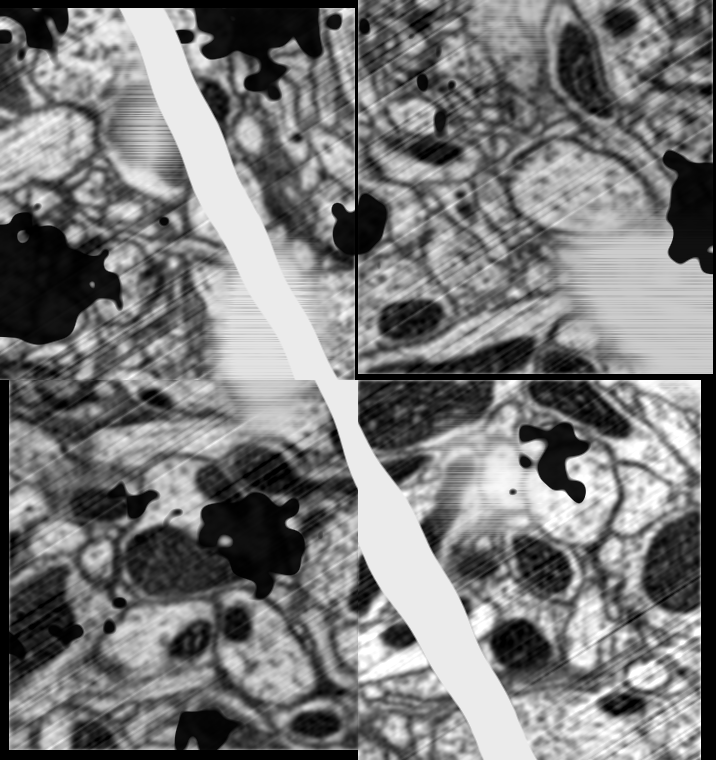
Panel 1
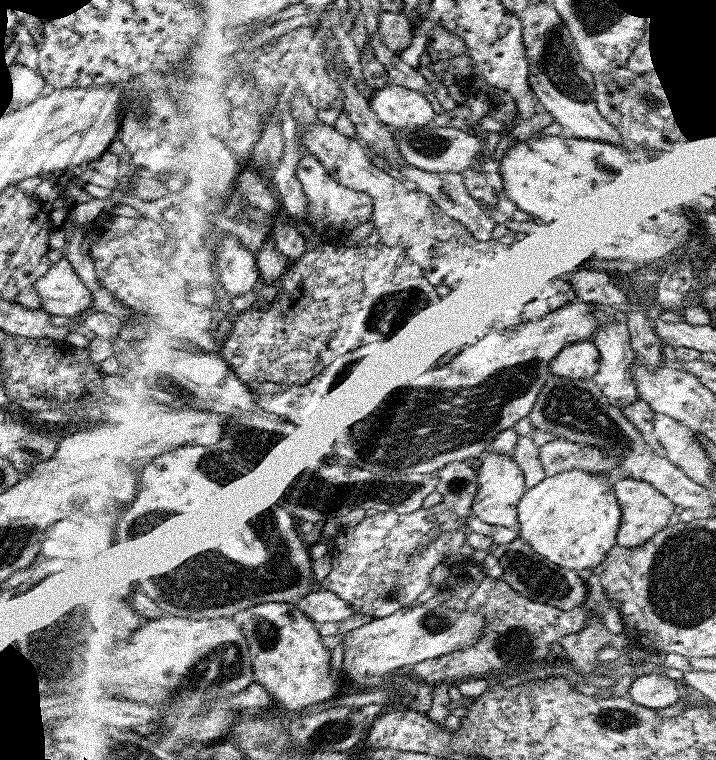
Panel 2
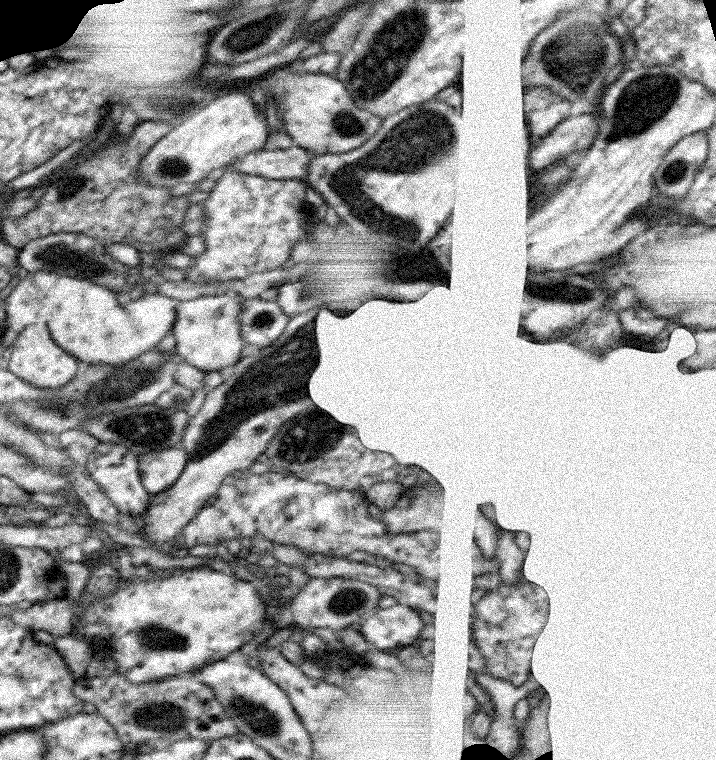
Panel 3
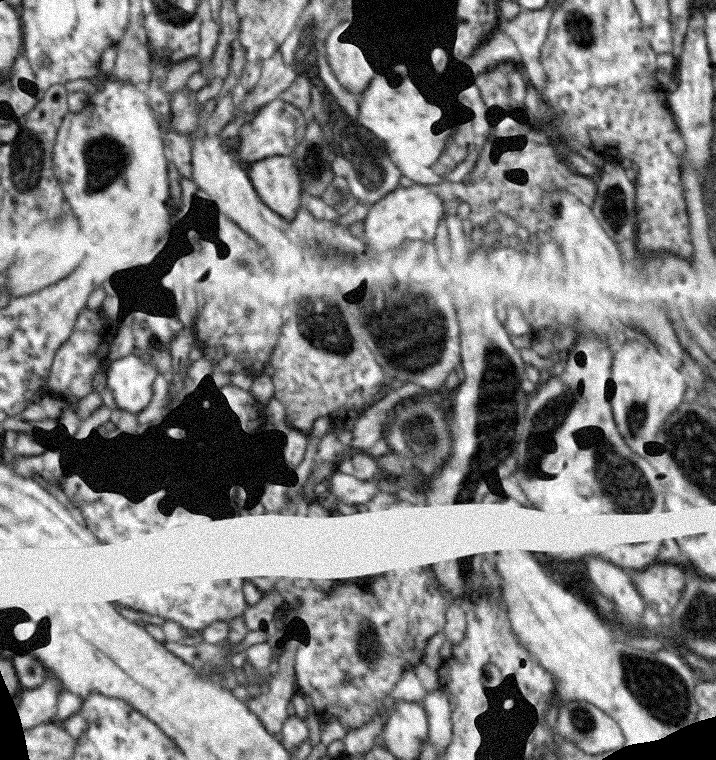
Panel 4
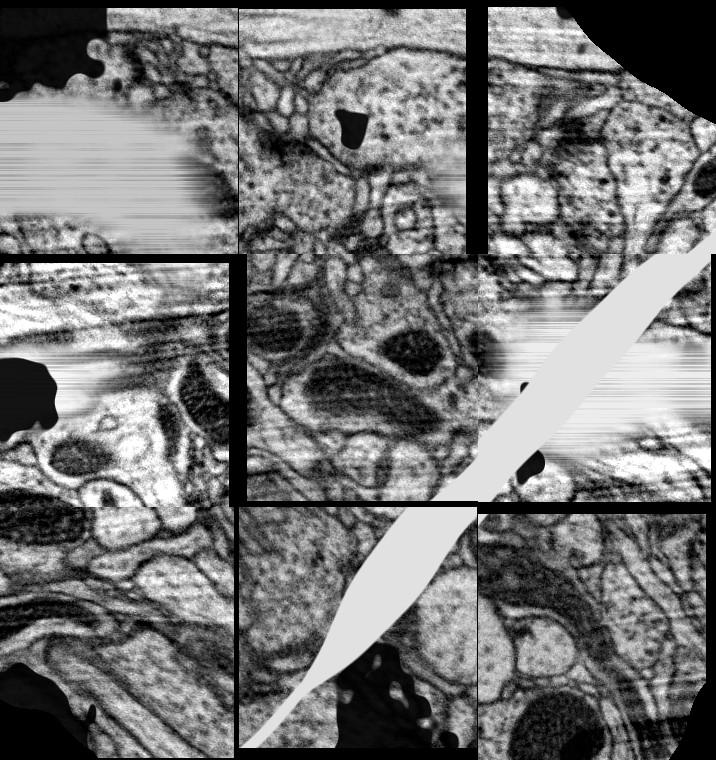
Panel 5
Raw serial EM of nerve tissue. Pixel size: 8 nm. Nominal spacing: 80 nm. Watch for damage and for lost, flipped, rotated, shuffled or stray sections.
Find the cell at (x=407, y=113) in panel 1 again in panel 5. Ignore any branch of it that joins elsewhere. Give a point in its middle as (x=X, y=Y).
(x=527, y=198)

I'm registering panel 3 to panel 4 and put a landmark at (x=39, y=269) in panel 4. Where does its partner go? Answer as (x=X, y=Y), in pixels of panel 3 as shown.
(x=279, y=722)

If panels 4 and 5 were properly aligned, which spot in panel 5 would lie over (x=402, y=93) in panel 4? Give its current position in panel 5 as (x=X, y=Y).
(x=490, y=657)

